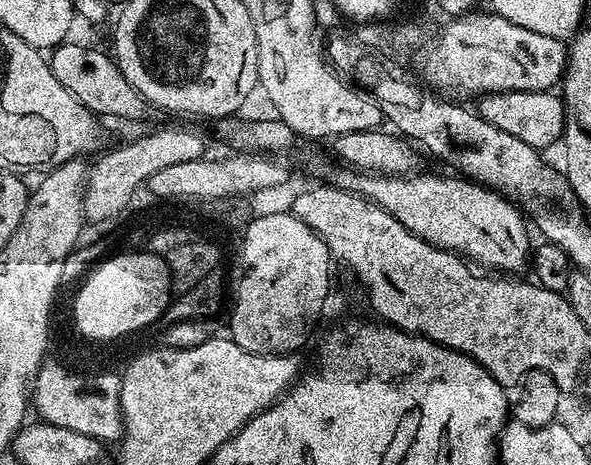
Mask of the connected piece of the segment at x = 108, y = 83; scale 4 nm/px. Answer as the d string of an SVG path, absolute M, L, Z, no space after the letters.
M64 42L50 53L49 63L53 78L100 118L116 116L119 120L139 120L149 111L149 105L135 87L121 74L118 64L110 55L98 52L95 48L86 48L83 44Z

